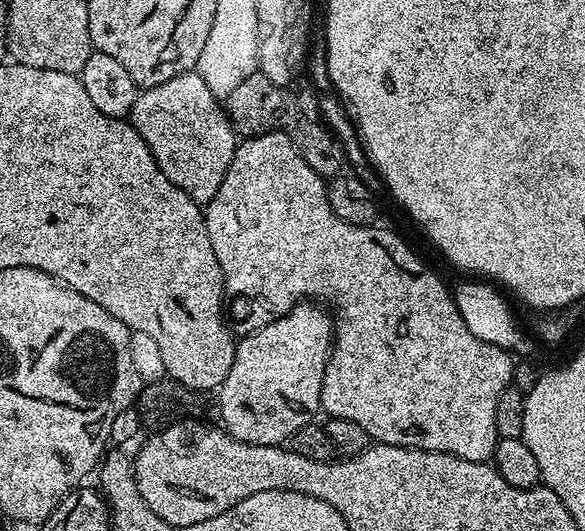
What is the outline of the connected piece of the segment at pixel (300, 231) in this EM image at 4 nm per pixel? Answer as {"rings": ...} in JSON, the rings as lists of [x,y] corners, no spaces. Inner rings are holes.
{"rings":[[[267,132],[256,136],[255,138],[247,138],[239,141],[236,152],[232,156],[232,164],[228,164],[228,172],[224,172],[224,180],[220,184],[220,188],[216,192],[216,196],[212,196],[212,200],[205,203],[204,213],[206,215],[206,227],[208,228],[208,240],[212,240],[212,252],[216,252],[216,260],[220,264],[220,272],[222,273],[222,293],[224,295],[225,305],[228,307],[228,322],[232,327],[235,335],[241,336],[251,334],[260,328],[264,328],[264,324],[272,324],[272,320],[276,320],[280,316],[284,316],[298,302],[313,300],[318,304],[327,304],[330,302],[329,309],[332,311],[332,325],[334,327],[334,340],[330,348],[330,359],[324,368],[324,388],[322,389],[322,410],[329,417],[343,418],[344,420],[353,420],[355,424],[360,424],[360,428],[364,428],[364,432],[368,432],[368,436],[375,443],[383,446],[410,446],[413,450],[431,450],[432,452],[440,452],[441,454],[451,454],[457,458],[464,460],[472,460],[473,462],[490,462],[494,457],[494,449],[498,443],[498,429],[496,428],[496,400],[500,400],[500,392],[504,392],[507,386],[515,381],[514,379],[514,362],[515,359],[509,353],[497,347],[496,344],[485,343],[479,337],[472,334],[464,322],[464,317],[460,314],[457,304],[454,303],[454,296],[451,287],[446,287],[420,259],[414,255],[414,250],[397,234],[394,230],[385,230],[382,224],[371,224],[368,226],[353,226],[344,220],[340,220],[340,216],[336,216],[336,212],[332,212],[332,204],[328,204],[328,196],[326,195],[326,182],[320,177],[315,170],[304,160],[304,156],[298,149],[294,147],[294,141],[287,134],[281,132]]]}

